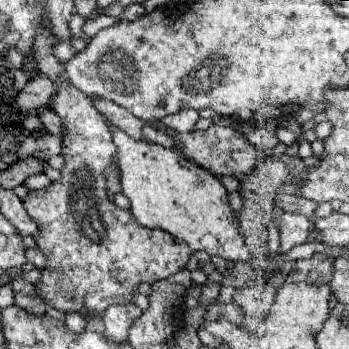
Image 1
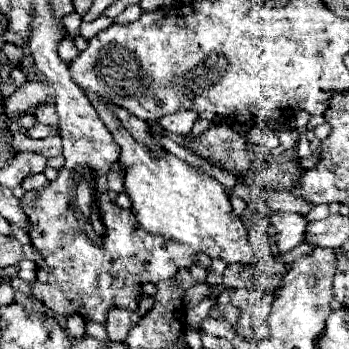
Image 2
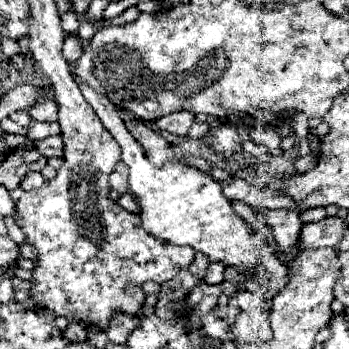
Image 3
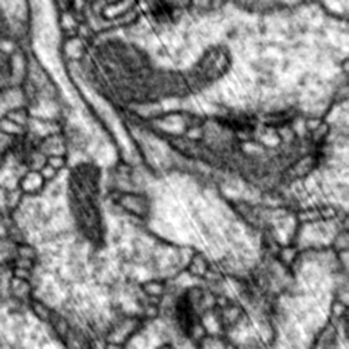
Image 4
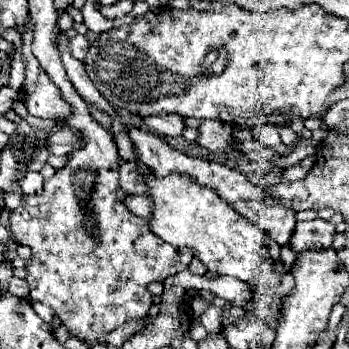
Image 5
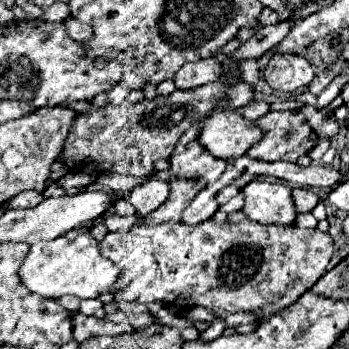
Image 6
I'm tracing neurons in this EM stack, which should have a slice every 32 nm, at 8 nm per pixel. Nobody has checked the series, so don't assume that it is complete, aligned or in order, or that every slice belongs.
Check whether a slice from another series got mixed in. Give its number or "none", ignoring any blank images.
6

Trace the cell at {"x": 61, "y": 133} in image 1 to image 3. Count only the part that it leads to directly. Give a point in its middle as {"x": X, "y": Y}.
{"x": 45, "y": 111}

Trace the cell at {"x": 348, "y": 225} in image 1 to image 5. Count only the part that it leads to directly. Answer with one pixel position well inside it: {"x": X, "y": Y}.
{"x": 319, "y": 234}

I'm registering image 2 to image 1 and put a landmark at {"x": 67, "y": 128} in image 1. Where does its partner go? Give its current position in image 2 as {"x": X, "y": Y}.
{"x": 67, "y": 128}

